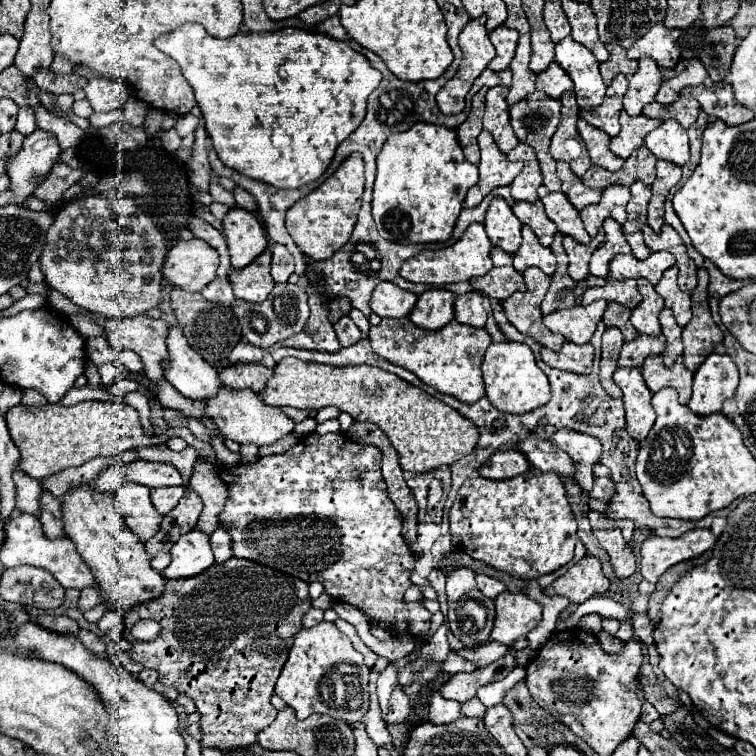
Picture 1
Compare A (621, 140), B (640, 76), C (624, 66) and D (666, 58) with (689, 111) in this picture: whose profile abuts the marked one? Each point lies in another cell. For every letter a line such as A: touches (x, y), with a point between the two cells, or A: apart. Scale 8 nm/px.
A: touches (651, 117)
B: touches (645, 106)
C: apart
D: apart

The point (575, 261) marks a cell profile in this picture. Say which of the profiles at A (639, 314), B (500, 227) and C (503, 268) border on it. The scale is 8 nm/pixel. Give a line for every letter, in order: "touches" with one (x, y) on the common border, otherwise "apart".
A: apart
B: apart
C: apart

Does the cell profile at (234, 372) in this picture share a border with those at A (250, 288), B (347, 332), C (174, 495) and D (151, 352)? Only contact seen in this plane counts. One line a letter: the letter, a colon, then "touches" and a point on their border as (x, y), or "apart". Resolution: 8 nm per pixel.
A: apart
B: apart
C: apart
D: apart

